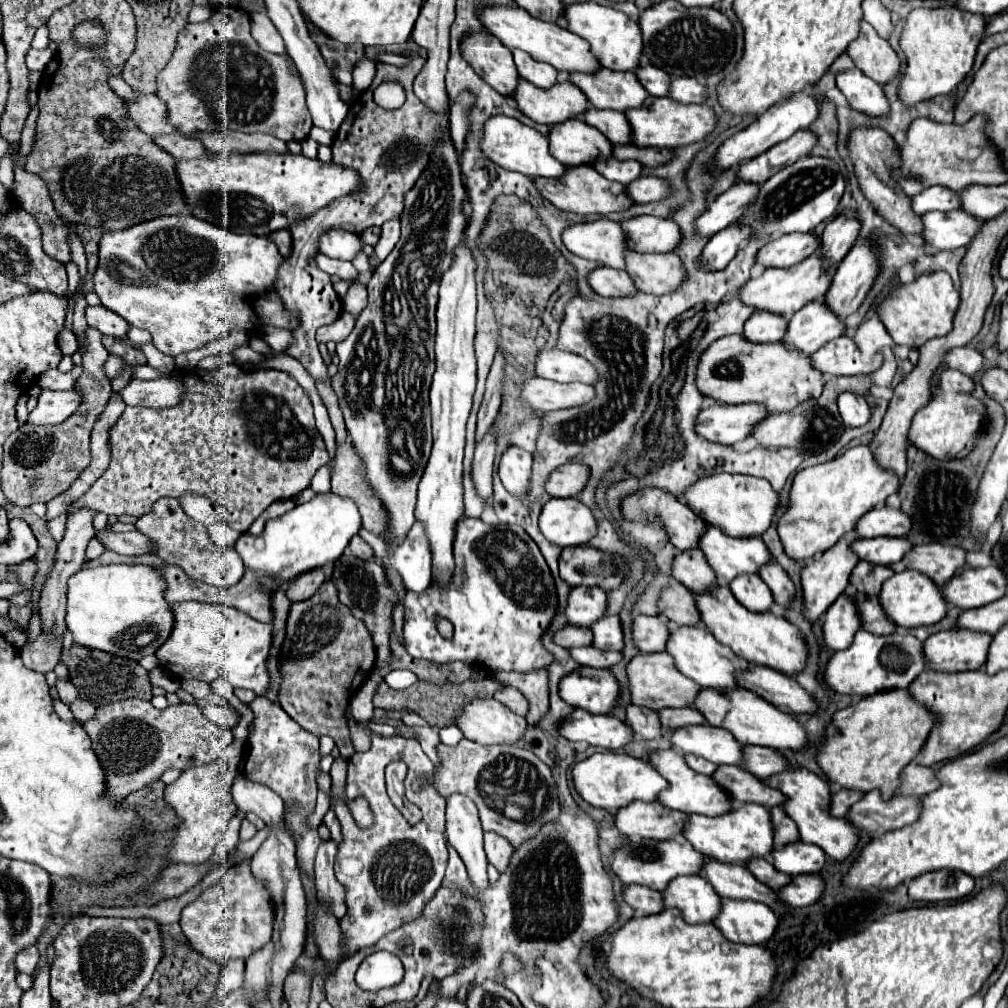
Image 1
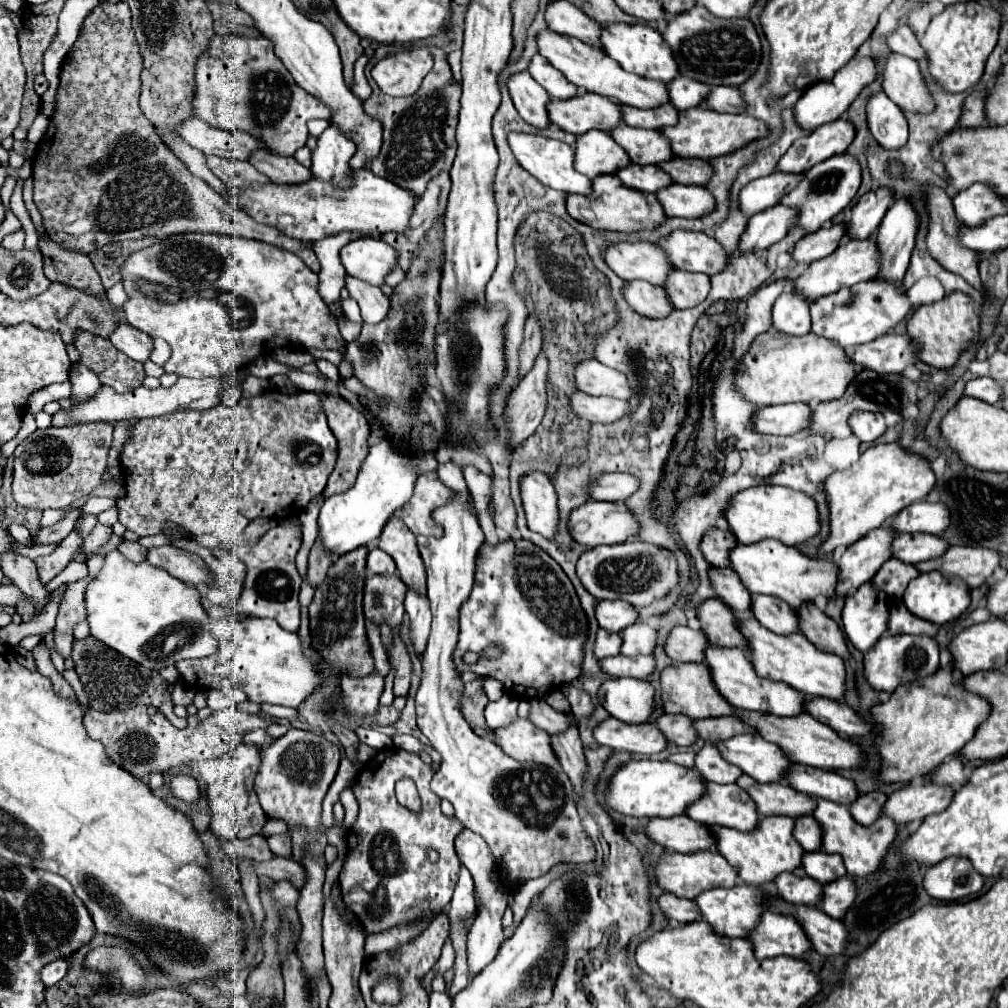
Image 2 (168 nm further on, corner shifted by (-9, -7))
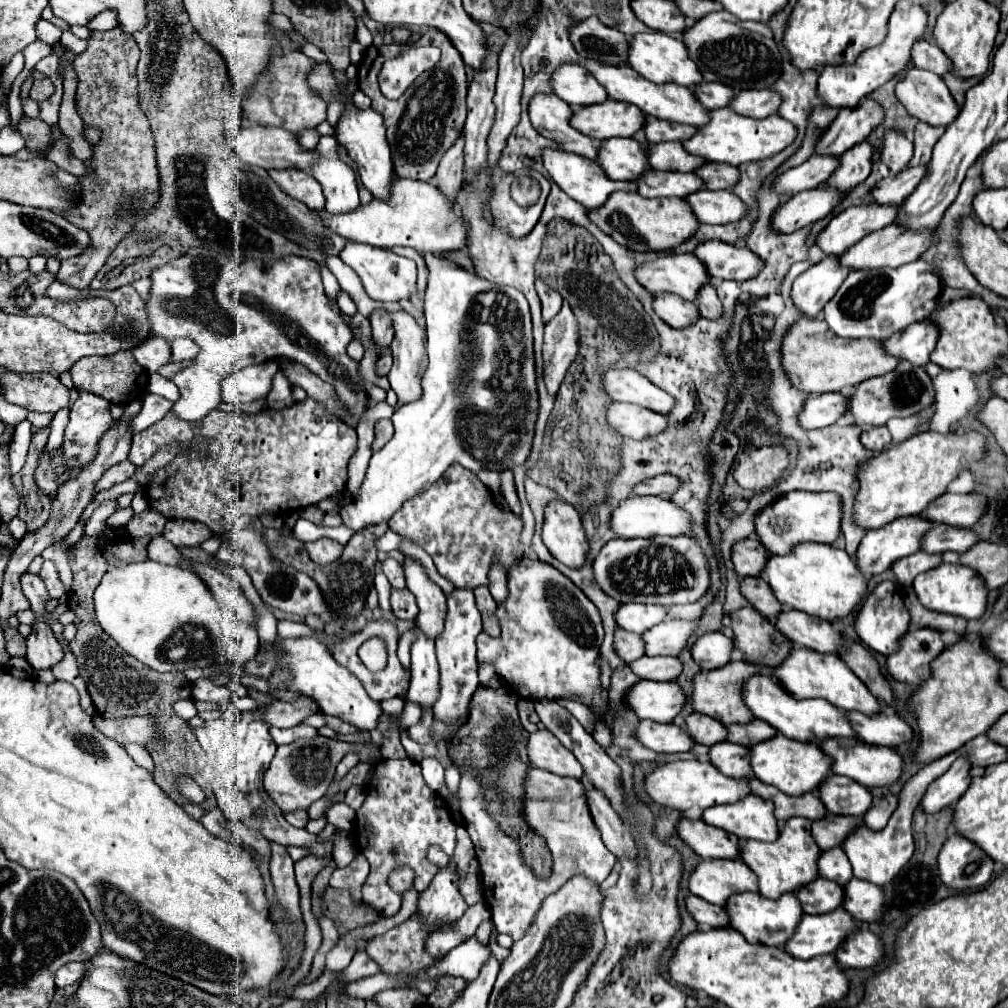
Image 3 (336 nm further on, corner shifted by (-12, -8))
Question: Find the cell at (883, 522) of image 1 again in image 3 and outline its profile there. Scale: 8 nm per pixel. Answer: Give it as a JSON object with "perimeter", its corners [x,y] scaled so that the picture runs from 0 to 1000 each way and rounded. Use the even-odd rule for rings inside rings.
{"perimeter":[[[936,490],[926,496],[916,514],[926,520],[941,520],[949,524],[963,524],[977,508],[977,494],[969,490]]]}

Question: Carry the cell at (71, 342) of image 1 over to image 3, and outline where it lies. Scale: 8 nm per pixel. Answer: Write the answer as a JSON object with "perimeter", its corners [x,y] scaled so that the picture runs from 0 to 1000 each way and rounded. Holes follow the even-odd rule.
{"perimeter":[[[76,387],[76,397],[70,403],[70,417],[64,425],[64,454],[78,452],[74,460],[80,466],[88,460],[98,444],[98,435],[106,429],[112,419],[108,411],[108,399],[96,391],[88,391],[88,387]]]}

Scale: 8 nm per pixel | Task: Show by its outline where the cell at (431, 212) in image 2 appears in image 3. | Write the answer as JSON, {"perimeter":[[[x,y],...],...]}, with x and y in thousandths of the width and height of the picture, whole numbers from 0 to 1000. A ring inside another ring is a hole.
{"perimeter":[[[455,137],[439,155],[434,167],[434,187],[443,194],[445,200],[453,198],[459,183],[459,137]]]}

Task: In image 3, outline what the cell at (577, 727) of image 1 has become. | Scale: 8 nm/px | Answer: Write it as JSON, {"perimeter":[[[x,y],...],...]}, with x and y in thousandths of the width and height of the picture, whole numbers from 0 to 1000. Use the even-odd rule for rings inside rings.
{"perimeter":[[[636,714],[630,722],[630,732],[644,744],[650,746],[684,746],[689,738],[688,732],[670,718],[652,718],[646,714]]]}

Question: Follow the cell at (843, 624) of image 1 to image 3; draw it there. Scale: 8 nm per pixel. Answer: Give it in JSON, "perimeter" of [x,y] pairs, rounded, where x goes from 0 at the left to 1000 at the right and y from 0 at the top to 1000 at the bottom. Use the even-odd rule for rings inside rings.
{"perimeter":[[[874,577],[866,583],[866,587],[858,593],[854,605],[848,611],[848,627],[854,633],[854,637],[864,643],[866,647],[872,647],[876,651],[884,649],[892,637],[892,633],[900,627],[902,623],[902,607],[896,599],[892,581],[888,577]]]}

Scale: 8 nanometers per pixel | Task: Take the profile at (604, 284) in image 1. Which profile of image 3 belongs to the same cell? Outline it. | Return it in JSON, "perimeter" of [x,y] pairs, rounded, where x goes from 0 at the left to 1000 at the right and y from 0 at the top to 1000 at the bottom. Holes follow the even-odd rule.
{"perimeter":[[[650,292],[648,294],[648,308],[658,319],[662,319],[668,325],[684,323],[693,313],[689,300],[678,298],[672,292]]]}

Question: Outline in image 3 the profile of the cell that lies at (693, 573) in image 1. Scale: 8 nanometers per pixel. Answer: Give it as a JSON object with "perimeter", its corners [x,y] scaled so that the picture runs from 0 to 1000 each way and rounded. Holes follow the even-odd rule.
{"perimeter":[[[751,571],[737,573],[733,579],[733,585],[739,591],[739,595],[743,597],[743,601],[751,603],[755,607],[755,611],[759,611],[763,615],[767,615],[777,605],[777,601],[771,597],[767,587],[763,585],[761,577]]]}

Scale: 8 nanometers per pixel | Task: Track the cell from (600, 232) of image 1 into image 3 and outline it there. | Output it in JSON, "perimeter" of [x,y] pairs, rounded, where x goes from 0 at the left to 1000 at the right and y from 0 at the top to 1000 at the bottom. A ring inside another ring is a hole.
{"perimeter":[[[664,250],[664,252],[650,256],[650,258],[642,258],[642,260],[634,262],[630,266],[630,276],[646,292],[668,290],[668,292],[672,292],[680,298],[688,298],[688,300],[691,298],[693,286],[703,280],[703,272],[701,272],[699,264],[695,260],[691,260],[691,256],[688,252],[670,252],[670,250]]]}

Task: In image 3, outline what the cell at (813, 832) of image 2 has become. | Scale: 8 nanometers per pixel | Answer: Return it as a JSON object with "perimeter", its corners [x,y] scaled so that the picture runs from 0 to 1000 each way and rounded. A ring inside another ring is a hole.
{"perimeter":[[[820,808],[814,813],[807,815],[807,833],[814,843],[822,843],[832,839],[840,827],[844,827],[852,817],[856,817],[854,812],[848,810],[830,810]],[[848,819],[848,821],[846,821]]]}

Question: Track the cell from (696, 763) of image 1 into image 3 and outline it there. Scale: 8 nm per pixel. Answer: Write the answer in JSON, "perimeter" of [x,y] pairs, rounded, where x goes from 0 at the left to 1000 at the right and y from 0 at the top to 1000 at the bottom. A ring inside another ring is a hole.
{"perimeter":[[[711,736],[703,742],[703,756],[723,772],[741,772],[745,768],[743,744],[725,736]]]}

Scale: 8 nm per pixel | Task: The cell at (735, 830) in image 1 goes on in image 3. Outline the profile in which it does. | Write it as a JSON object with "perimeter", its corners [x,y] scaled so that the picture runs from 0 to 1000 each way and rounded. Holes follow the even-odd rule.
{"perimeter":[[[783,812],[769,835],[751,835],[751,833],[739,833],[733,841],[733,851],[751,867],[753,885],[759,891],[773,891],[779,885],[787,885],[799,877],[803,877],[807,871],[811,871],[811,851],[814,847],[813,839],[805,831],[803,823],[805,815],[801,812]]]}

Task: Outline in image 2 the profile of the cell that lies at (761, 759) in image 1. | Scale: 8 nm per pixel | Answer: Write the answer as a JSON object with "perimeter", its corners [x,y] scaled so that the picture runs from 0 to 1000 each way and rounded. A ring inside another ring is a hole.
{"perimeter":[[[786,759],[782,765],[782,777],[784,781],[790,781],[794,787],[800,787],[804,791],[829,795],[833,799],[843,799],[851,793],[851,783],[845,773],[839,773],[827,765],[800,761],[800,759]]]}

